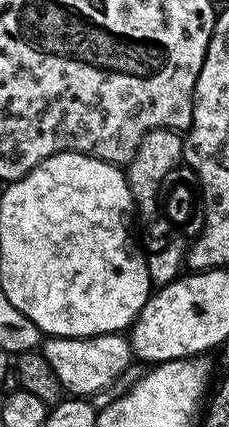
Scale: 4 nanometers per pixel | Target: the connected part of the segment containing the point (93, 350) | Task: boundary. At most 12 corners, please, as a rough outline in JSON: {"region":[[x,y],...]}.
{"region":[[51,336],[43,351],[66,393],[93,398],[134,359],[128,339]]}

